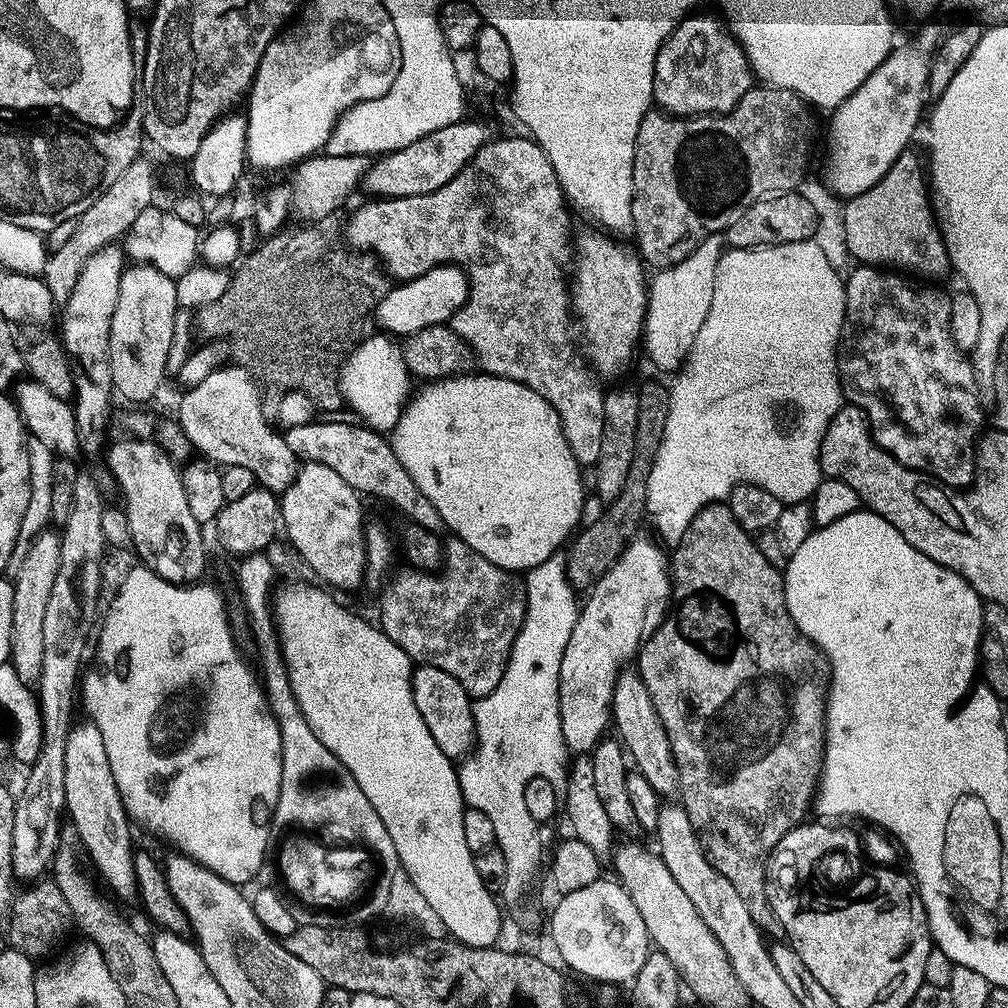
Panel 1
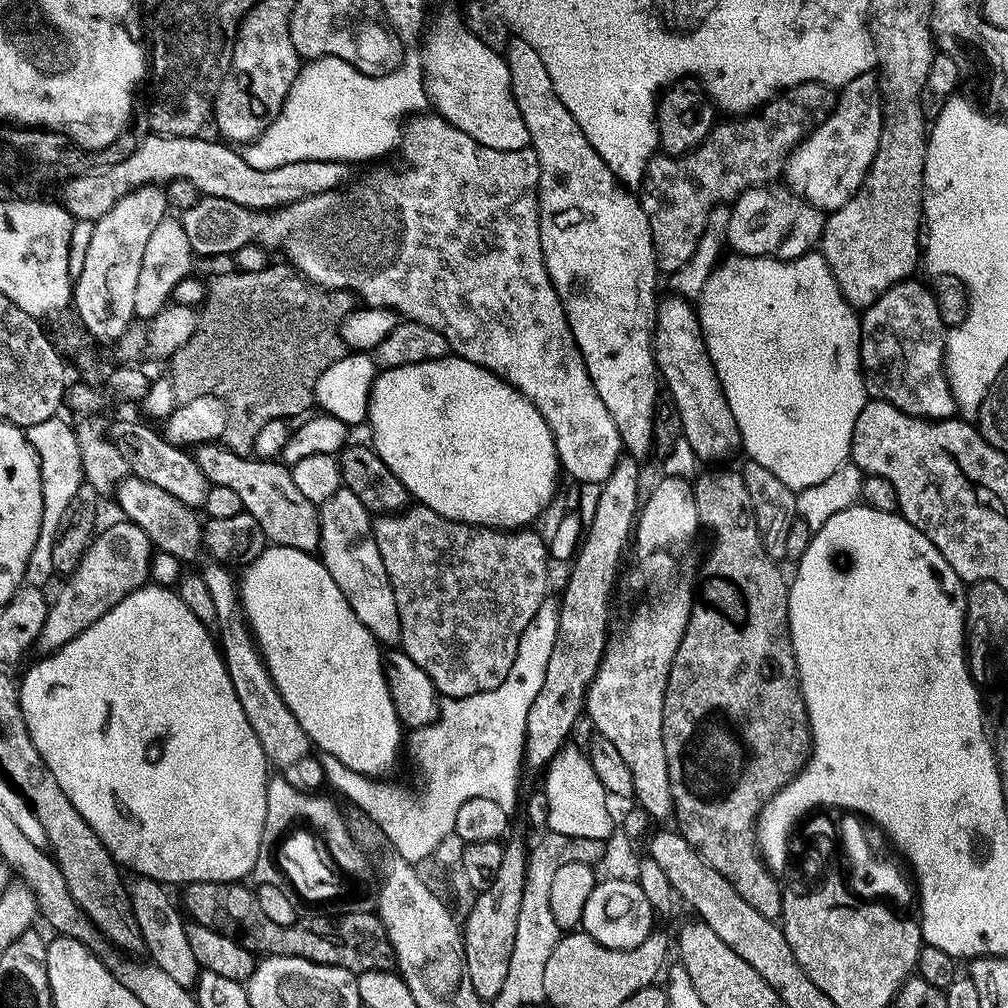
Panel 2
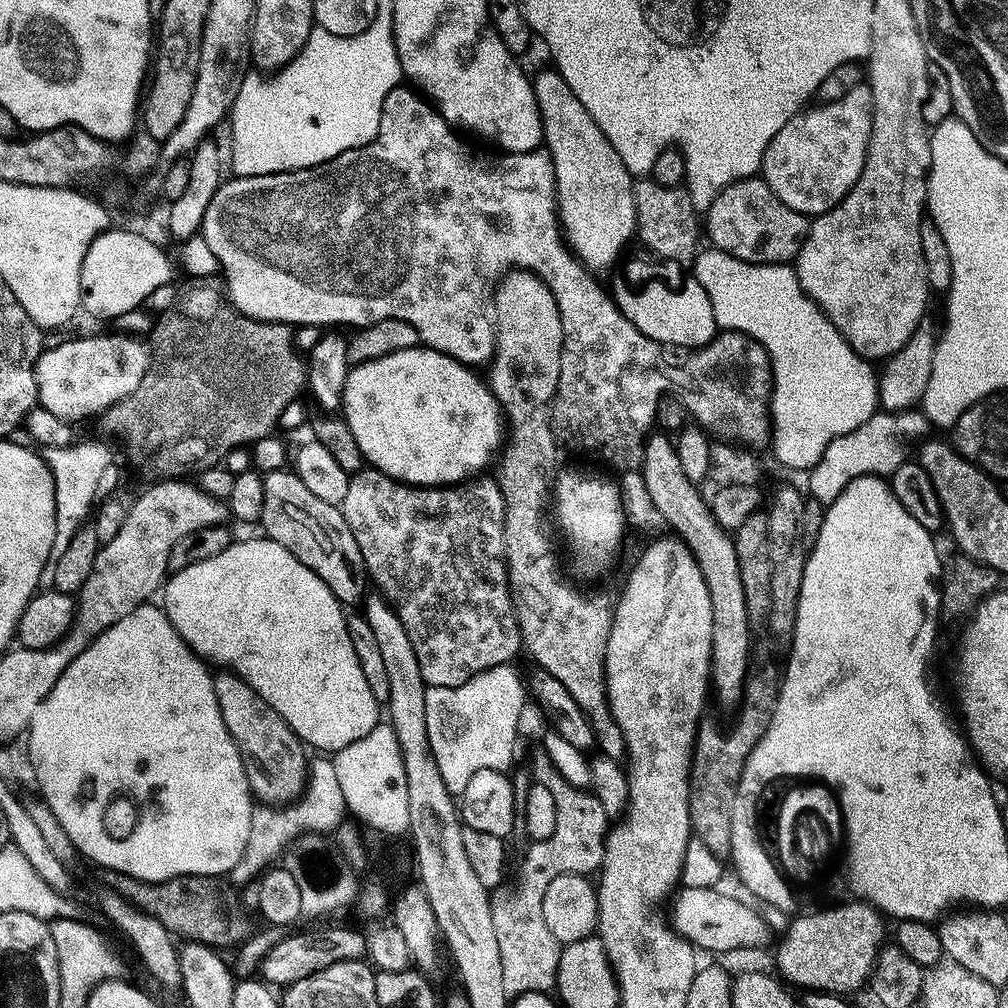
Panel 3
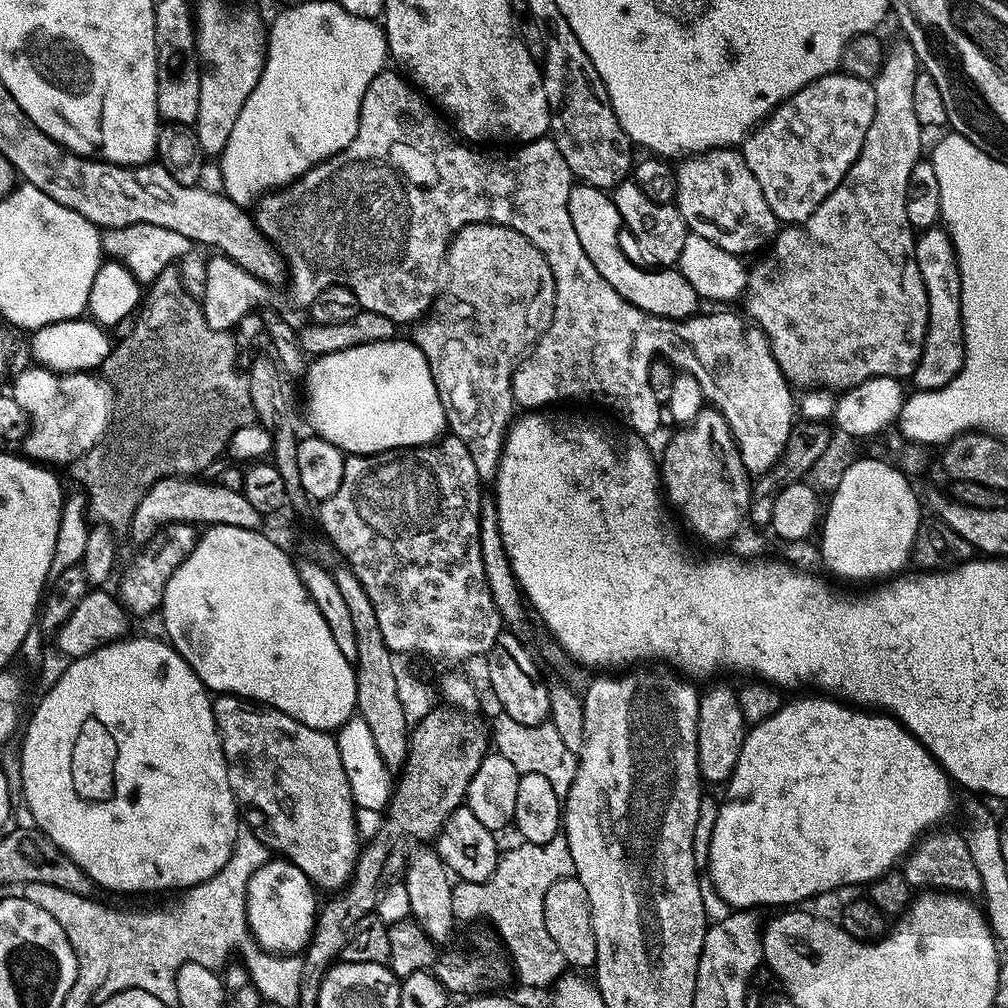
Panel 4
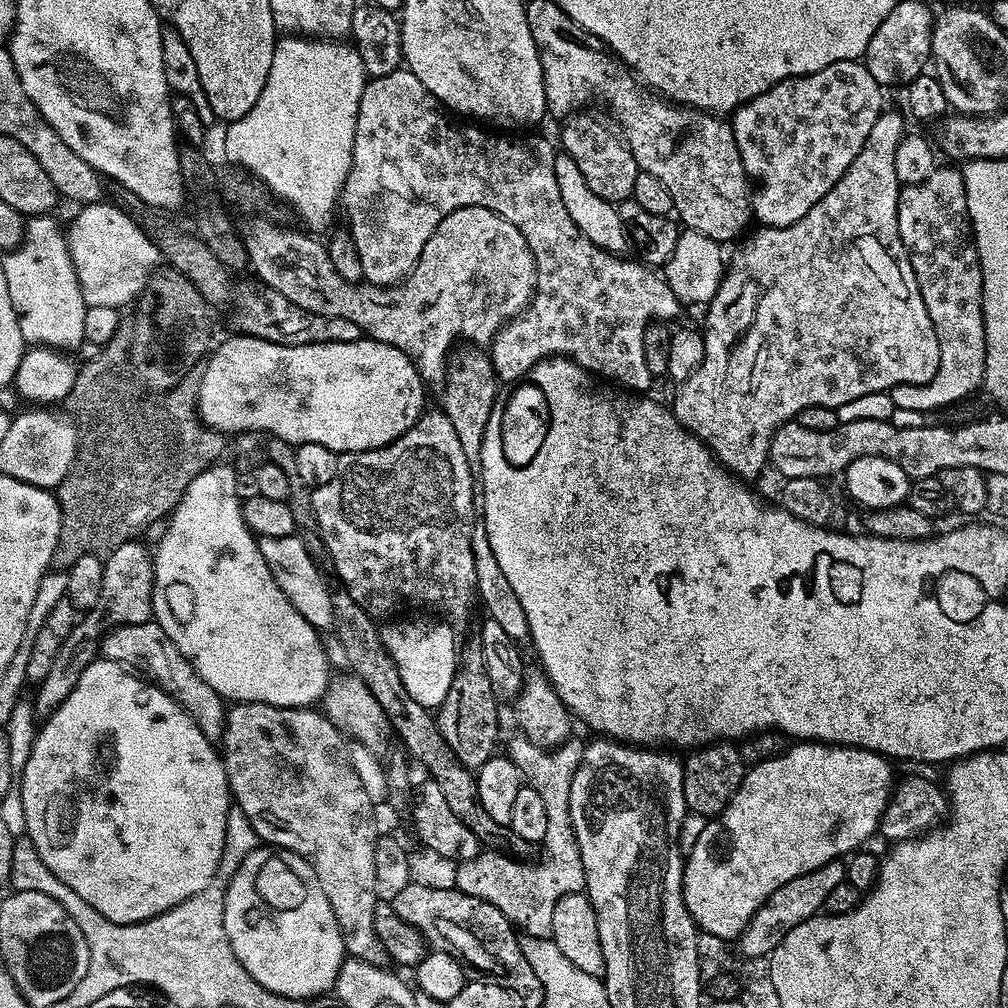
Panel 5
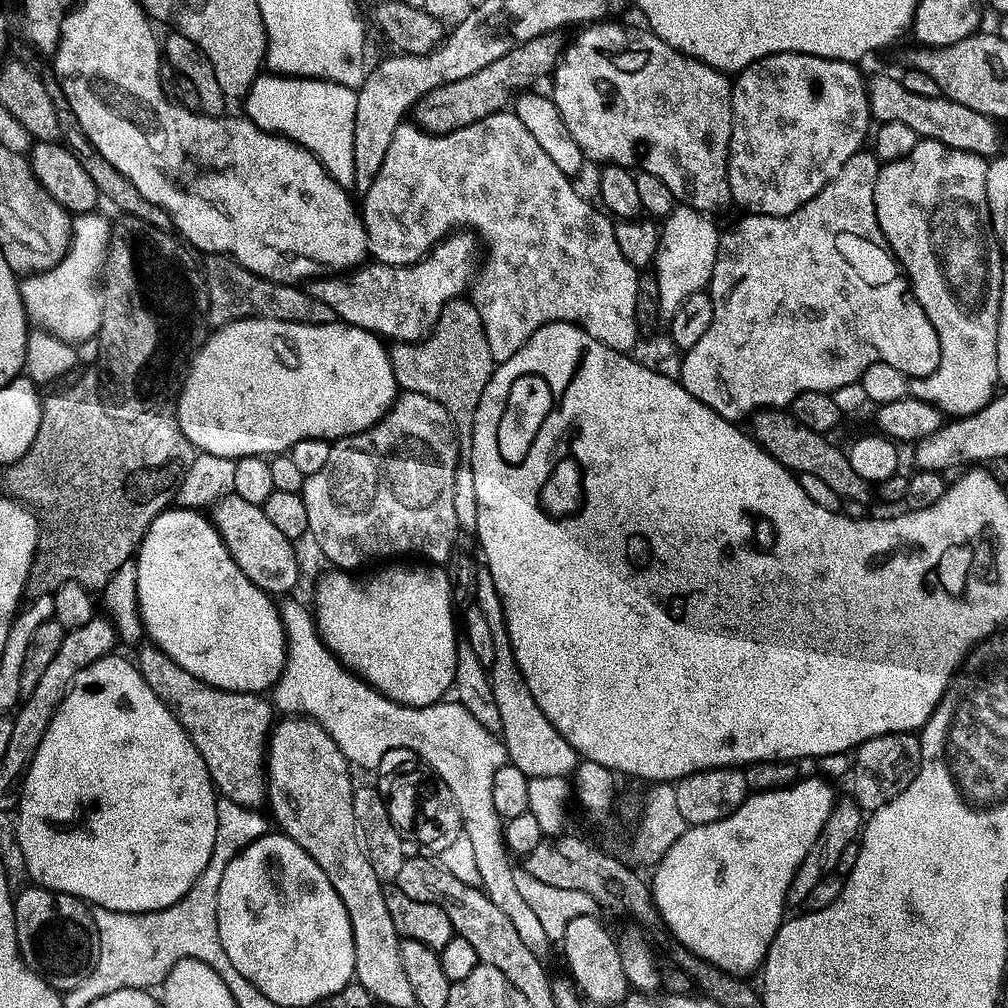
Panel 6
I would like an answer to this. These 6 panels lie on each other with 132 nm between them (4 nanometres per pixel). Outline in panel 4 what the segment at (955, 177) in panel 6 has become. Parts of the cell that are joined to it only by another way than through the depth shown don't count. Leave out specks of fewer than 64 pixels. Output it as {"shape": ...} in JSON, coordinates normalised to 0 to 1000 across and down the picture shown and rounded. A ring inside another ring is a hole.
{"shape":[[[933,224],[922,226],[908,239],[907,253],[921,289],[921,315],[923,318],[921,337],[917,340],[917,353],[913,356],[913,364],[909,367],[907,380],[910,381],[908,384],[912,388],[932,389],[933,386],[947,377],[956,366],[956,313],[952,307],[952,259],[948,257],[948,246],[944,243],[944,235]]]}

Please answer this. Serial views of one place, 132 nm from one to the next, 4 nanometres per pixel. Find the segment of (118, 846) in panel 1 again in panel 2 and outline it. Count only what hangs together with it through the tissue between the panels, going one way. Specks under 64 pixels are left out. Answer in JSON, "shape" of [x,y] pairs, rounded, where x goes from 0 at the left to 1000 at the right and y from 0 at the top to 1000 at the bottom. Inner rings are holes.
{"shape":[[[139,871],[136,874],[131,881],[129,909],[140,925],[146,947],[151,947],[148,948],[150,955],[165,962],[165,966],[169,966],[173,974],[177,974],[185,981],[189,981],[195,975],[200,961],[193,953],[191,943],[188,942],[184,910],[176,898],[176,902],[171,898],[171,893],[167,890],[168,882],[159,874],[146,871]]]}

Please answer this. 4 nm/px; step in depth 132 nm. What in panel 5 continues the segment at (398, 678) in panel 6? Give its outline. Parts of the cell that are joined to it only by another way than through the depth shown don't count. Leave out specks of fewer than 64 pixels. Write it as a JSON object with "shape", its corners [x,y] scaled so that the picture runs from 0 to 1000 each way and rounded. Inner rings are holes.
{"shape":[[[413,615],[410,619],[389,619],[380,624],[381,640],[395,661],[399,677],[403,677],[403,685],[407,685],[407,692],[426,704],[436,703],[442,695],[453,662],[453,624],[443,617],[437,618],[424,619],[421,615]]]}

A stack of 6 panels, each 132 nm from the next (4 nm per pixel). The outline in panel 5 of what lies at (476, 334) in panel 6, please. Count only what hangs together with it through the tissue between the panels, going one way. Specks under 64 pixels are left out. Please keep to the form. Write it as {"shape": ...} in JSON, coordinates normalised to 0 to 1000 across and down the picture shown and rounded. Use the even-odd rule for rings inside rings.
{"shape":[[[472,343],[461,346],[461,349],[453,348],[447,354],[444,376],[438,382],[438,407],[446,415],[446,419],[450,419],[450,427],[454,427],[454,435],[458,438],[458,446],[462,446],[462,454],[468,461],[475,462],[478,458],[478,442],[482,438],[482,423],[486,423],[488,408],[494,396],[494,378],[483,348]]]}

